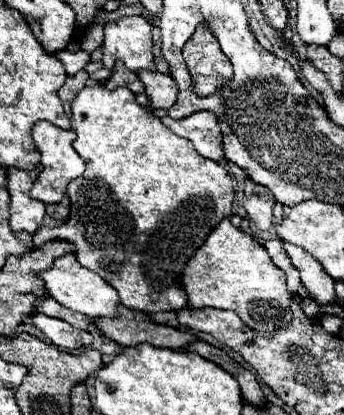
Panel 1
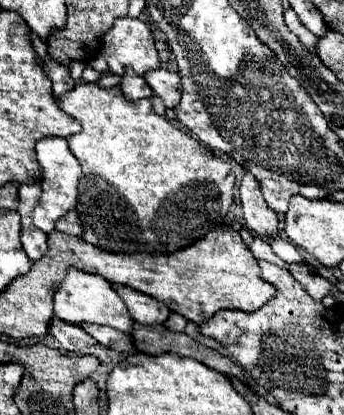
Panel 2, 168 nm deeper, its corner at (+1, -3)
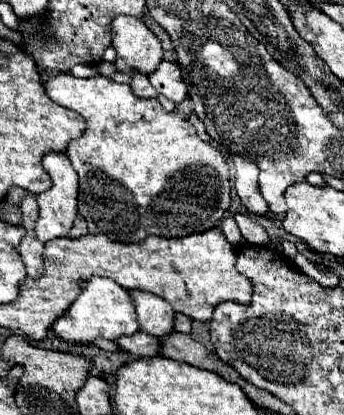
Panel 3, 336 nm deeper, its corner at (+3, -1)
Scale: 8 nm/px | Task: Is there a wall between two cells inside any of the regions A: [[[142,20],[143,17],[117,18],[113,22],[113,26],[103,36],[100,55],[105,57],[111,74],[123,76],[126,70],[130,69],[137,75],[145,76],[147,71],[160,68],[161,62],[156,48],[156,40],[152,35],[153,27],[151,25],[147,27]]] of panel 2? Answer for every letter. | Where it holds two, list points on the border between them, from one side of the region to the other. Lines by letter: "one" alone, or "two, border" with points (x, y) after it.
A: one

